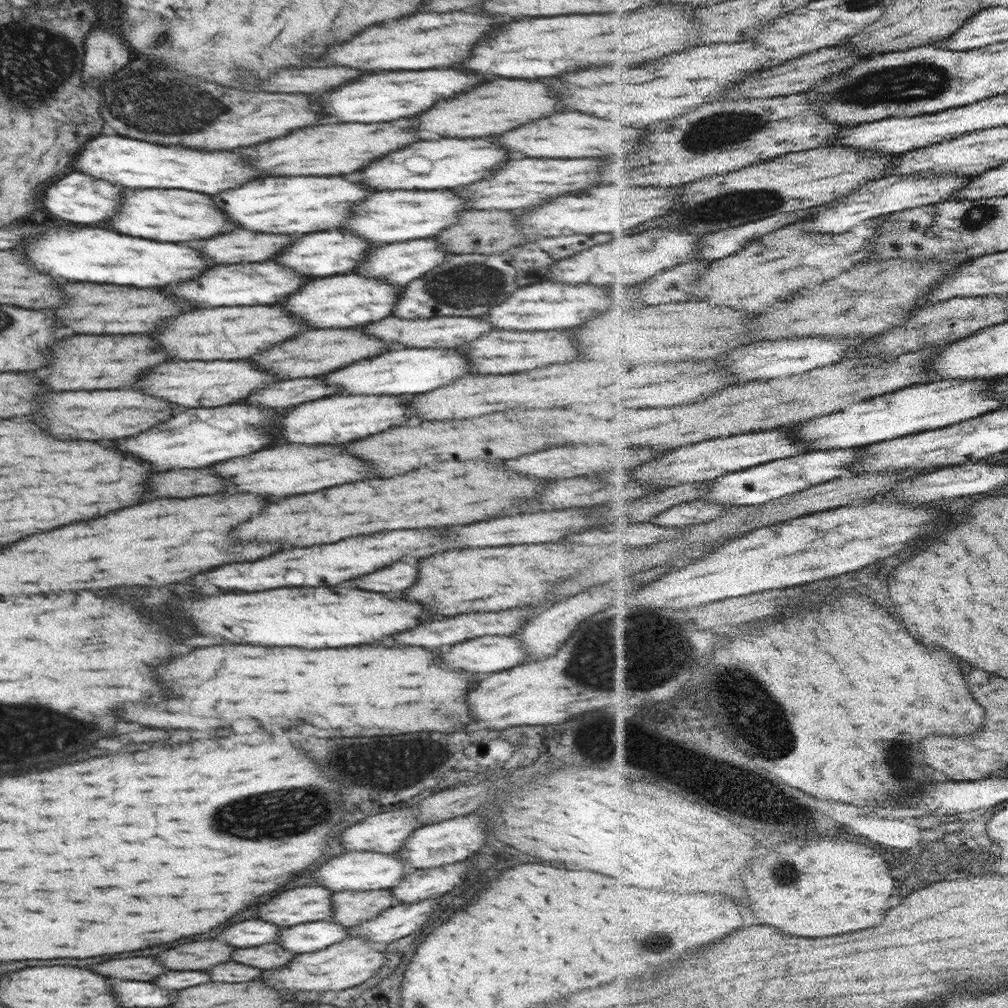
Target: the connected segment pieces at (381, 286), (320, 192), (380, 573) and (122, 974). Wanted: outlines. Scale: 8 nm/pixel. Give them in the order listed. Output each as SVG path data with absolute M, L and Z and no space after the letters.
M350 272L310 280L308 284L301 286L296 294L290 294L278 305L294 314L296 318L302 318L303 322L310 324L312 328L347 329L361 327L393 315L391 310L403 288L404 286L386 284L377 278L362 278Z
M298 176L252 180L240 188L214 194L212 200L240 228L270 234L308 234L338 228L350 216L350 208L368 196L370 192L362 184L342 180L342 176Z
M394 562L358 580L350 580L352 586L370 592L400 592L416 582L416 568L404 562Z
M126 958L126 960L108 960L104 964L90 966L92 972L98 972L108 978L122 980L144 980L150 982L166 970L154 958Z

